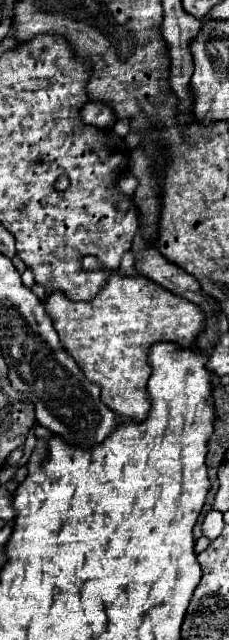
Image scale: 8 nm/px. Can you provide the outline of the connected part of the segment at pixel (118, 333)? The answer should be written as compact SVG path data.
M112 275L98 297L88 303L70 301L56 291L46 299L44 307L66 351L76 359L90 381L102 385L104 403L120 417L136 423L142 423L150 411L146 383L152 373L148 363L152 343L170 341L178 347L194 349L206 321L198 305L166 291L142 275Z

